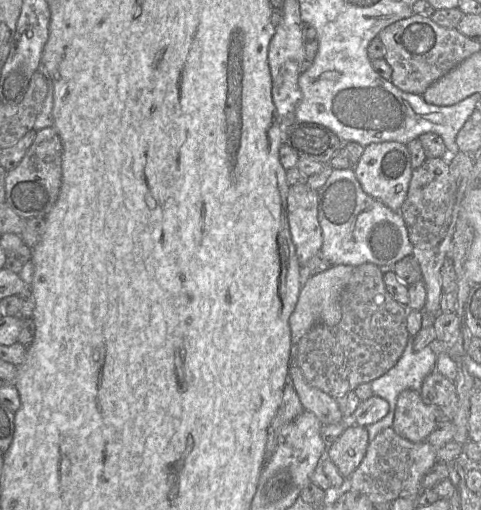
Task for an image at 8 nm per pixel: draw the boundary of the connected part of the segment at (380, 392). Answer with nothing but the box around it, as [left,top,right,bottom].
[366,336,437,442]

